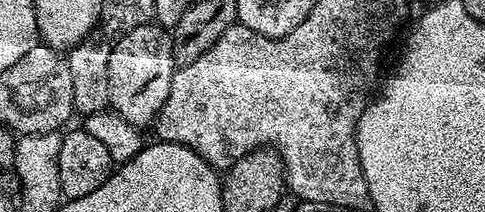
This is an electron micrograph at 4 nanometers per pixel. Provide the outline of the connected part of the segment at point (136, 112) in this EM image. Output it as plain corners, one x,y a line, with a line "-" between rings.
153,22
119,37
110,54
111,111
141,130
147,129
147,124
155,125
157,114
166,106
166,98
170,98
170,82
174,82
177,67
169,29

